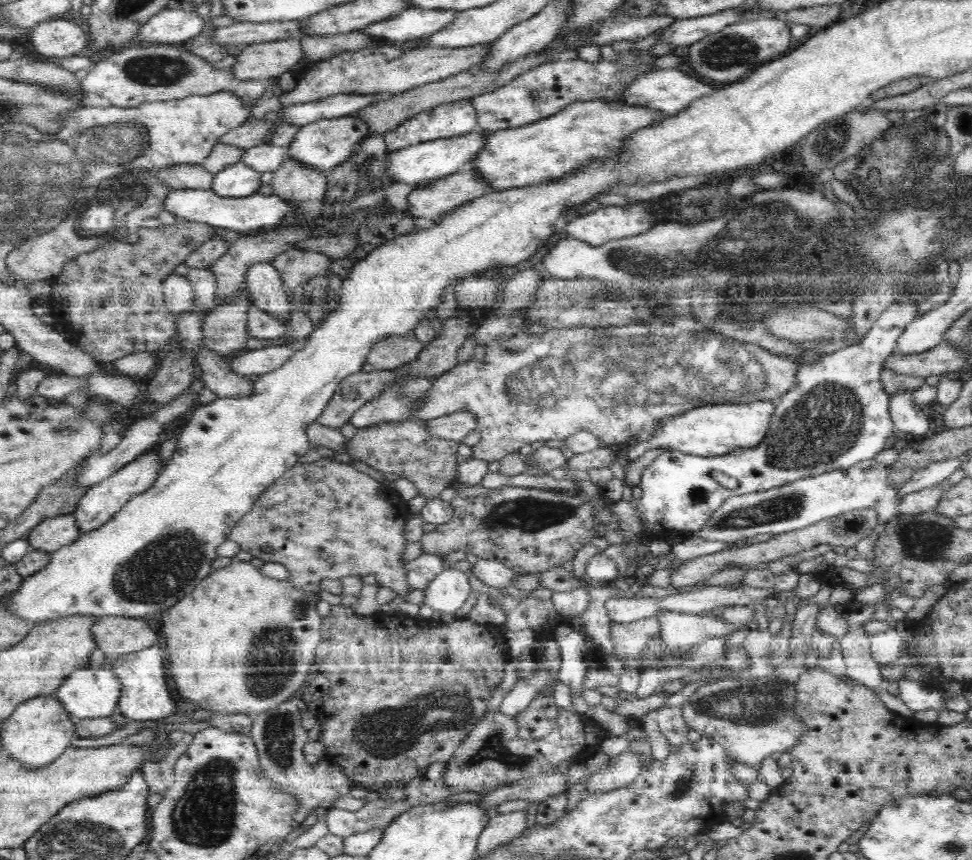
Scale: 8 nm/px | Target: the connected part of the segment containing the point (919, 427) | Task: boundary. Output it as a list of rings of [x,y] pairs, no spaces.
[[[901,391],[891,396],[890,417],[897,432],[911,434],[914,441],[925,438],[930,419],[913,402],[914,391]]]

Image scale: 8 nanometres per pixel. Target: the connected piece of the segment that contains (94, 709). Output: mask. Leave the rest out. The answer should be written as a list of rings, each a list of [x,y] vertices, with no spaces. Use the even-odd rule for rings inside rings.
[[[107,664],[101,668],[78,667],[61,682],[52,697],[63,706],[66,713],[85,719],[110,717],[116,712],[120,695],[121,685],[113,673],[113,669]]]

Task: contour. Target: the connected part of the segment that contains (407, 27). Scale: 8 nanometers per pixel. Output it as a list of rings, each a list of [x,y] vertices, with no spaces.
[[[408,8],[363,28],[363,32],[381,42],[408,42],[430,37],[446,28],[458,12],[453,10],[423,10]]]

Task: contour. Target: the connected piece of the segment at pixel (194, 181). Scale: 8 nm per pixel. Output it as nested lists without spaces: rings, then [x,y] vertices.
[[[177,164],[159,169],[157,178],[172,189],[206,189],[212,188],[213,176],[206,172],[201,164]]]

